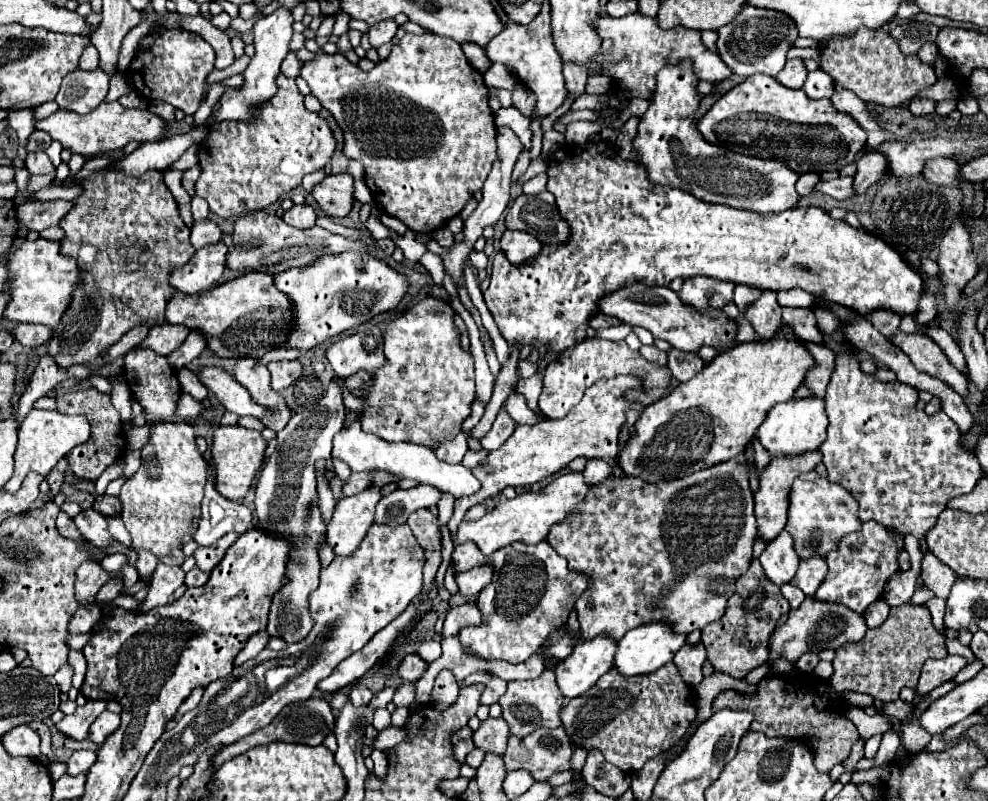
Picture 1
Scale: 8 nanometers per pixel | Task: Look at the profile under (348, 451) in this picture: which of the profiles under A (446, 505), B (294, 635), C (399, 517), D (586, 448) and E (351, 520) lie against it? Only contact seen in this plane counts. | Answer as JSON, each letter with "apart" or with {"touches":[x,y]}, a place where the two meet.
{"A":{"touches":[450,494]},"B":{"touches":[333,438]},"C":{"touches":[432,486]},"D":{"touches":[475,492]},"E":{"touches":[384,470]}}

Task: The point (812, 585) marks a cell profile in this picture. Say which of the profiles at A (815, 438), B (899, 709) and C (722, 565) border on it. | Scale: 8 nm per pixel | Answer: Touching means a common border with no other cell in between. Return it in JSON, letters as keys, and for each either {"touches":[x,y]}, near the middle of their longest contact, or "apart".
{"A":"apart","B":"apart","C":"apart"}

